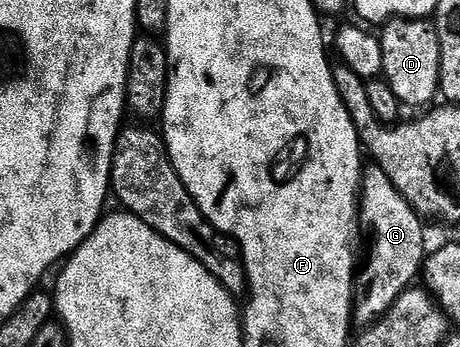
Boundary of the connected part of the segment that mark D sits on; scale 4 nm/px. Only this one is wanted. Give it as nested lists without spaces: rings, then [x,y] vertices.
[[[394,18],[380,29],[379,39],[383,79],[395,90],[395,98],[413,108],[432,105],[432,100],[438,99],[441,86],[441,51],[436,27],[425,18]]]

